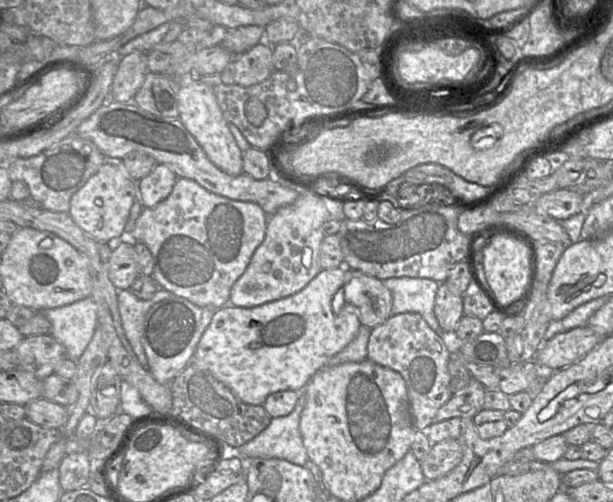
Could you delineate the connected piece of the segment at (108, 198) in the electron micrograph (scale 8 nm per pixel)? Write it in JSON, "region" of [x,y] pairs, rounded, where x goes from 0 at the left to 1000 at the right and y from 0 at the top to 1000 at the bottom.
{"region":[[[176,319],[152,347],[142,363],[124,380],[114,396],[113,428],[119,440],[145,470],[176,484],[183,474],[196,472],[210,434],[212,418],[220,396],[219,357],[212,353],[197,319]]]}

